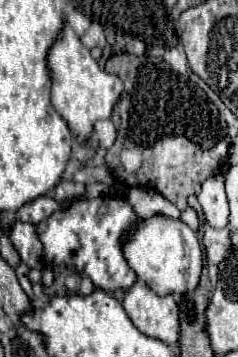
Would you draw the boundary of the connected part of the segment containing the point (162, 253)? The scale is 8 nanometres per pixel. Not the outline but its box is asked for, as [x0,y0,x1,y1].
[122,214,202,294]

